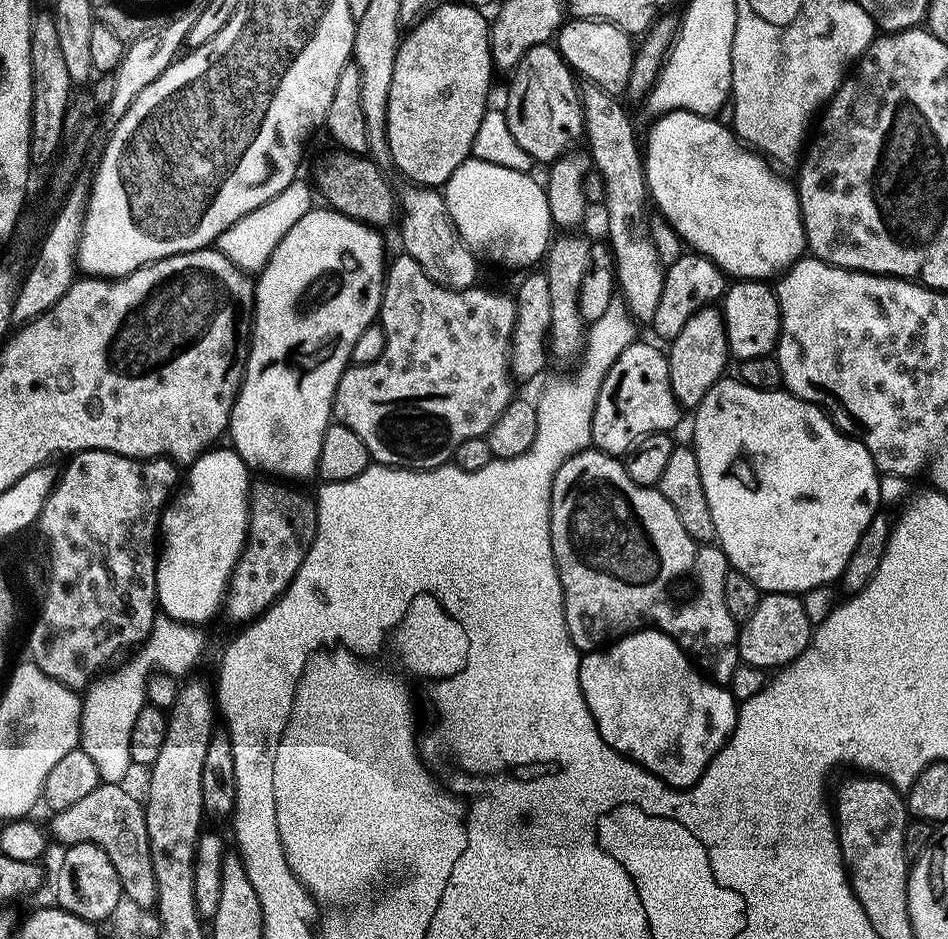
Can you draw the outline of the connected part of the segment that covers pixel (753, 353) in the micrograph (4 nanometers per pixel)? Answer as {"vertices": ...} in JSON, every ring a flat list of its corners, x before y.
{"vertices":[[741,280,733,283,725,292,722,311,726,322,728,351,737,361,771,357,780,345,782,310,776,297,776,289,763,280]]}

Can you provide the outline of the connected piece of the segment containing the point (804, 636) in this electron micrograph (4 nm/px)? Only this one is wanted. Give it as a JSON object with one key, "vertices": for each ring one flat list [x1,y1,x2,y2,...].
{"vertices":[[770,592,760,597,754,618,740,629,740,663,765,670,779,670,806,651,812,641,814,626,806,616,799,595,791,592]]}

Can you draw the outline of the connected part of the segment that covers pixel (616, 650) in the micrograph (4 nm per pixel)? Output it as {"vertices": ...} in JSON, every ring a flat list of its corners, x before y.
{"vertices":[[633,632,599,652,587,653,580,661,580,681,586,706,604,741,615,752,633,760,672,788,693,788,707,774,714,758,728,745,738,726,740,704,731,691,701,674,664,632]]}

